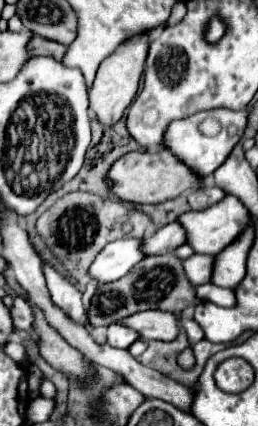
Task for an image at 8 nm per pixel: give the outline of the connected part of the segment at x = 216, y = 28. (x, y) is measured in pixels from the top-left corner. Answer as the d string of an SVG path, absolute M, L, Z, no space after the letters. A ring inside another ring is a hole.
M212 16L210 22L208 22L208 26L206 26L204 38L208 40L208 44L216 44L224 34L226 34L226 22L224 22L224 20L220 22L220 18Z

